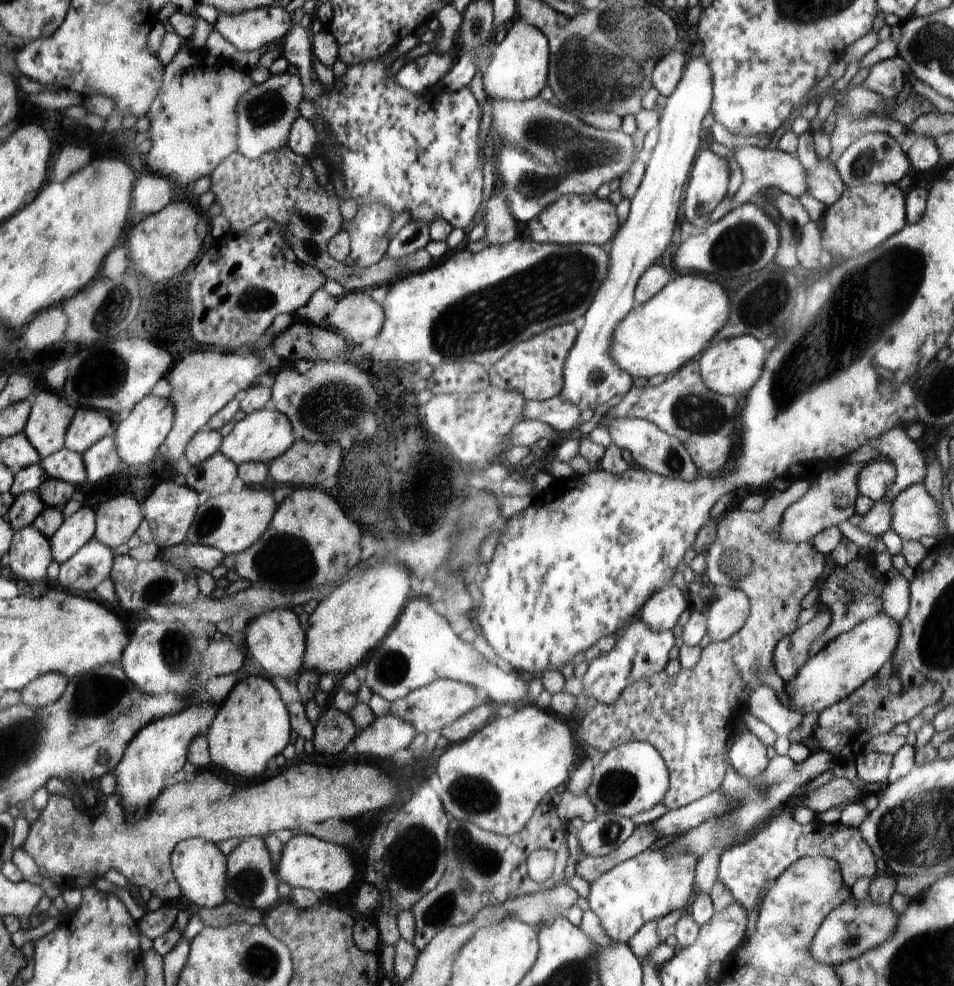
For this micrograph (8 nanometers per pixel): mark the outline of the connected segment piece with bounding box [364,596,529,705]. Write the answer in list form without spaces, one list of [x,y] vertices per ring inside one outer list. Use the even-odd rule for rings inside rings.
[[[412,598],[399,622],[374,648],[365,661],[365,685],[372,694],[384,697],[388,702],[402,699],[409,692],[418,691],[436,679],[452,679],[483,688],[490,695],[489,701],[495,704],[513,704],[528,694],[528,685],[517,674],[504,674],[504,668],[488,662],[470,644],[464,642],[445,616],[438,614],[428,598]]]

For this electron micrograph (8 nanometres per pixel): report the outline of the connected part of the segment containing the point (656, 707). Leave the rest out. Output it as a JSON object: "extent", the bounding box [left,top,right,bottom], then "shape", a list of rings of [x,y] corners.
{"extent":[581,482,828,811],"shape":[[[796,482],[784,491],[770,491],[762,509],[757,513],[747,512],[741,508],[729,508],[719,519],[717,537],[708,548],[705,556],[706,574],[717,589],[736,588],[743,590],[751,601],[751,614],[745,626],[735,635],[723,641],[712,641],[702,649],[699,662],[692,669],[680,669],[675,675],[666,672],[636,681],[628,686],[617,702],[611,705],[592,702],[581,724],[582,743],[594,746],[600,752],[608,752],[622,743],[644,741],[653,745],[666,762],[670,773],[670,784],[663,804],[668,811],[675,811],[687,804],[694,803],[711,792],[718,791],[723,784],[724,772],[728,772],[726,752],[730,752],[730,736],[734,726],[741,722],[742,710],[748,710],[748,699],[754,688],[762,684],[761,672],[773,669],[772,655],[776,644],[784,636],[796,631],[796,620],[800,614],[800,600],[816,586],[820,580],[828,555],[822,556],[810,541],[796,544],[782,541],[777,536],[783,512],[790,504],[800,500],[810,490],[810,483]]]}

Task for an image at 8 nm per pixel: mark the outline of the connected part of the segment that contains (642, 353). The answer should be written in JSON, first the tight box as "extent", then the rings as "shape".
{"extent":[611,274,728,379],"shape":[[[692,274],[677,276],[647,303],[634,305],[613,335],[611,357],[632,376],[649,379],[664,374],[670,377],[670,374],[686,366],[686,362],[690,363],[694,356],[703,354],[710,338],[726,322],[728,294],[720,284]]]}

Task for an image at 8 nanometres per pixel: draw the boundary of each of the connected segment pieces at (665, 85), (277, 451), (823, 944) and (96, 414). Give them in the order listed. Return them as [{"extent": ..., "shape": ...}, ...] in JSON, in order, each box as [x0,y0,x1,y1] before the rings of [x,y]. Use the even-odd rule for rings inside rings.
[{"extent":[651,49,686,97],"shape":[[[672,49],[655,64],[651,74],[651,83],[662,96],[669,97],[680,82],[686,64],[683,49]]]},{"extent":[221,407,296,465],"shape":[[[268,407],[247,414],[244,419],[235,422],[231,433],[224,439],[221,451],[231,458],[235,465],[251,462],[268,464],[288,452],[296,439],[288,417],[284,416],[284,413]]]},{"extent":[812,896,899,967],"shape":[[[869,896],[861,902],[854,897],[847,900],[848,904],[842,903],[840,908],[836,907],[836,912],[828,916],[824,921],[824,928],[820,929],[820,936],[816,937],[816,944],[812,945],[812,956],[820,963],[831,967],[847,960],[852,960],[863,955],[871,948],[879,947],[894,935],[895,928],[898,927],[899,915],[888,905],[879,905]]]},{"extent":[67,408,116,455],"shape":[[[79,408],[67,436],[67,447],[85,455],[95,444],[113,434],[115,427],[116,422],[106,411]]]}]

